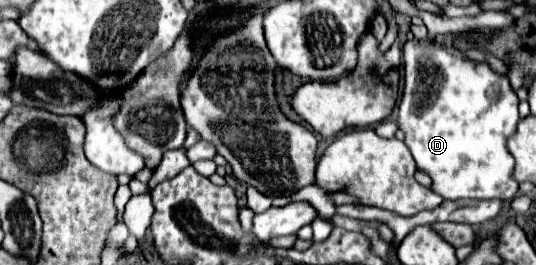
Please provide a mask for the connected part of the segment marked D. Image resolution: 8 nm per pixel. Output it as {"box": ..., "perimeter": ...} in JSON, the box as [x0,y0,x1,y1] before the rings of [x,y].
{"box":[398,40,520,200],"perimeter":[[[408,40],[402,48],[402,56],[404,56],[404,78],[406,78],[406,86],[404,86],[404,94],[398,106],[398,128],[406,134],[404,144],[408,146],[408,150],[412,152],[418,170],[426,172],[432,178],[432,190],[436,194],[440,194],[442,198],[448,200],[458,200],[458,198],[498,198],[498,200],[512,200],[518,192],[518,182],[514,180],[514,158],[506,148],[508,138],[516,132],[516,124],[520,120],[518,116],[518,96],[512,90],[510,82],[506,76],[496,74],[486,62],[474,62],[468,60],[466,56],[462,56],[460,52],[448,50],[444,44],[434,44],[434,42],[420,42],[420,40]]]}

